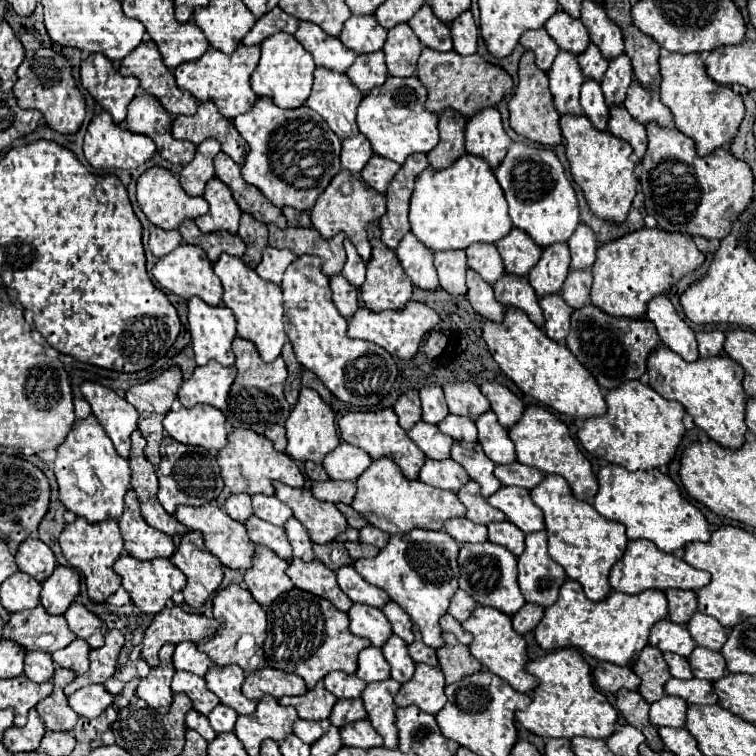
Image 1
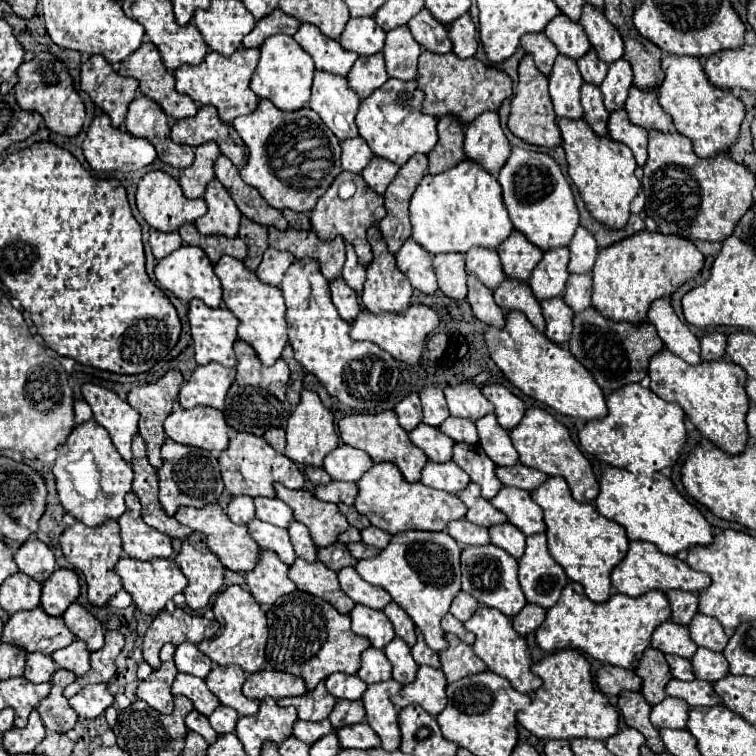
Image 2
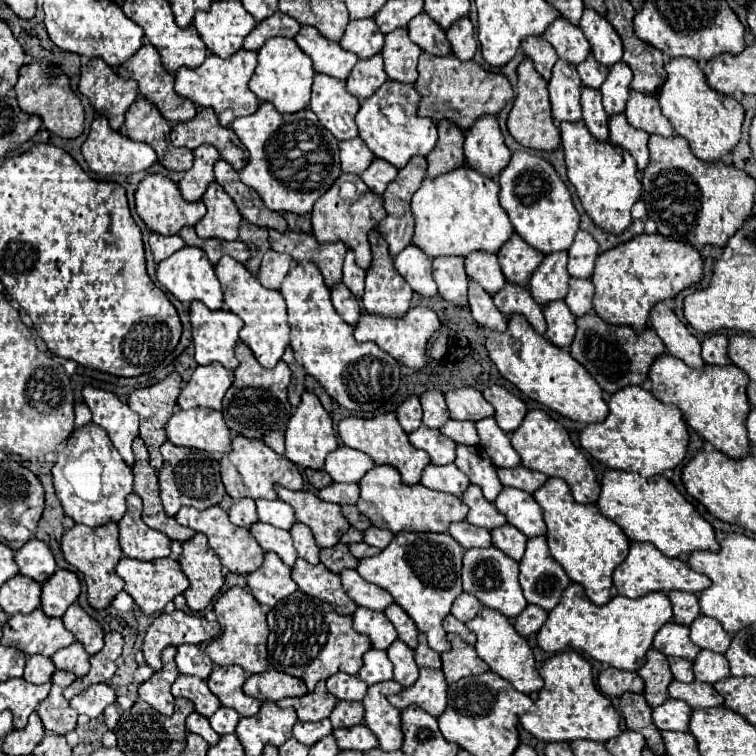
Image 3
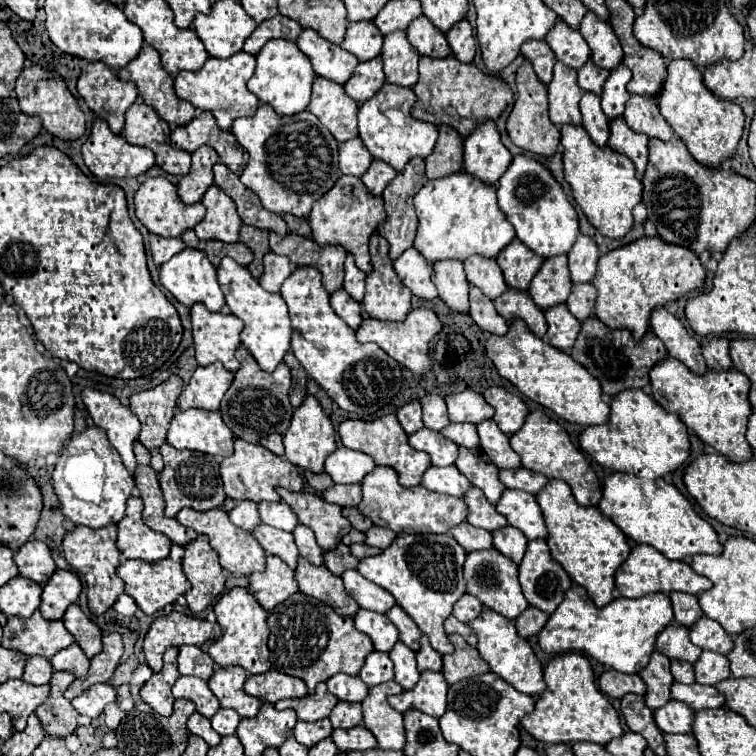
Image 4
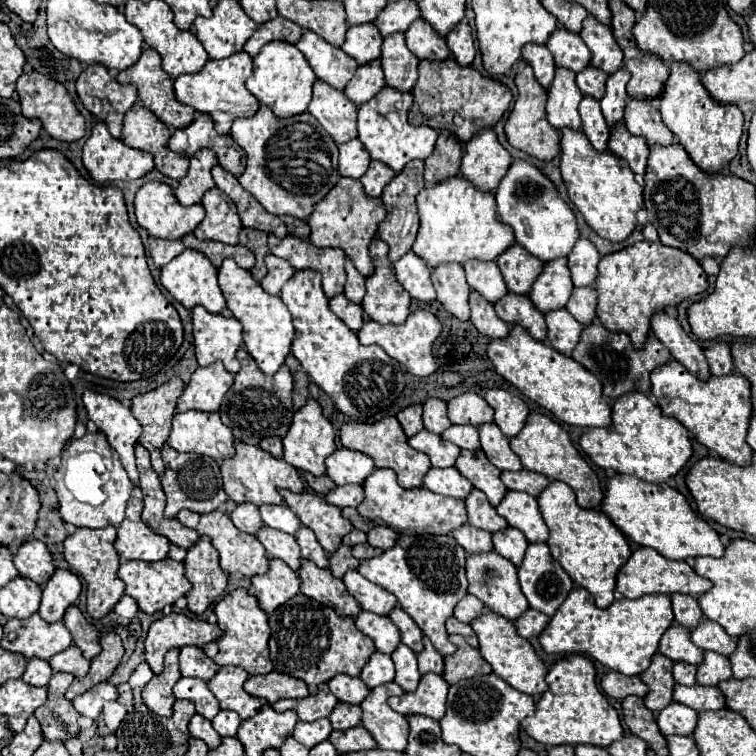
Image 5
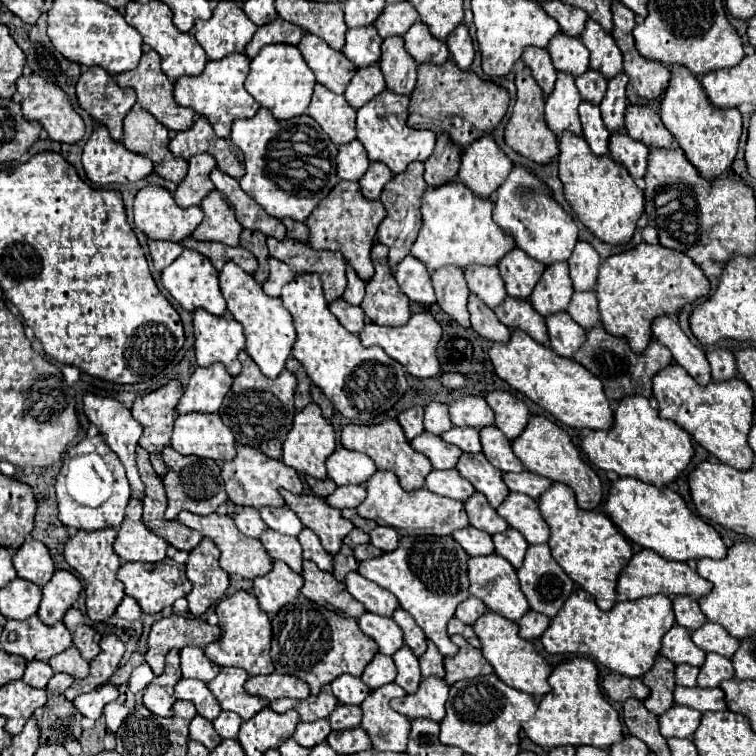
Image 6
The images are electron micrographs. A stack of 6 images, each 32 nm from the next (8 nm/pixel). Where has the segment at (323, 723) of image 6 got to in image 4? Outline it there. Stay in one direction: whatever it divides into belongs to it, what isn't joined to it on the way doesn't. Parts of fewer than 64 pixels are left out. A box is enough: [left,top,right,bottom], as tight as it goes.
[294,718,334,748]

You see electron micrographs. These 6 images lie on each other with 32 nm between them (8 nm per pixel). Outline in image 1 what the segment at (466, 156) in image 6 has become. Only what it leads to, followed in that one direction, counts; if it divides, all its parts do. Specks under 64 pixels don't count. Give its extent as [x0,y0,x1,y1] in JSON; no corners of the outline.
[466,108,510,170]

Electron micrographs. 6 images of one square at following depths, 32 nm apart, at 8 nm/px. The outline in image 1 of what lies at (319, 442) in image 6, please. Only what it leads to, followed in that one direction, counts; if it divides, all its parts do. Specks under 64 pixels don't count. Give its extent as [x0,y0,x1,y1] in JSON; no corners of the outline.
[286,388,340,464]

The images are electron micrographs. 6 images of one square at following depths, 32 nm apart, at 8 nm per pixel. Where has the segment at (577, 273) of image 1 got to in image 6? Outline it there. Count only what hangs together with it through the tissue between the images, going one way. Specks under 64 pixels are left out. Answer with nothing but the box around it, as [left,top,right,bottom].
[566,292,600,330]

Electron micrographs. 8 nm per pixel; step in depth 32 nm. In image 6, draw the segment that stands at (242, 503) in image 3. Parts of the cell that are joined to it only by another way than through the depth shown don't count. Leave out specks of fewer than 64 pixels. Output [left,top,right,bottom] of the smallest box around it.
[234,506,266,538]

